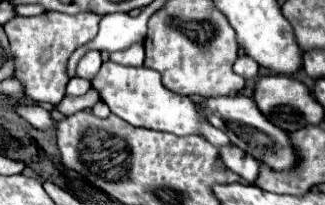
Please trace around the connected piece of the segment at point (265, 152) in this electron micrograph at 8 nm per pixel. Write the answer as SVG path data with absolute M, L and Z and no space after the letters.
M220 95L220 97L206 97L202 103L204 115L206 119L222 129L228 137L230 143L240 147L242 151L250 153L254 159L270 165L276 171L282 169L290 169L296 161L296 153L288 141L288 133L284 133L282 129L276 129L276 125L272 125L262 113L260 109L256 109L256 103L250 97L244 95Z

